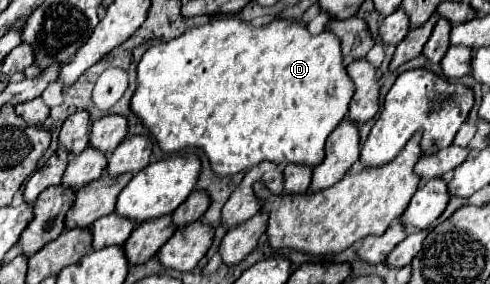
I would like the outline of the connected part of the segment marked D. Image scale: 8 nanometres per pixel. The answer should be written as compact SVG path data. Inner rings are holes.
M231 17L231 19L207 23L203 27L193 27L169 43L159 43L159 45L153 45L151 49L147 49L143 53L139 65L137 65L137 89L131 97L131 111L137 115L137 119L143 123L143 127L151 133L151 137L157 141L157 145L163 153L179 153L179 151L185 151L189 147L201 149L211 163L213 175L223 179L223 177L231 177L235 173L247 171L255 165L259 165L261 161L283 161L285 157L287 157L287 163L293 163L293 165L309 165L309 167L319 165L325 157L323 147L325 147L329 133L347 115L351 95L353 95L353 83L349 81L347 71L343 67L341 43L333 33L323 31L319 35L311 35L305 29L305 25L301 25L301 23L287 25L287 21L283 21L283 19L275 19L269 25L257 29L251 23L245 23L241 19Z

